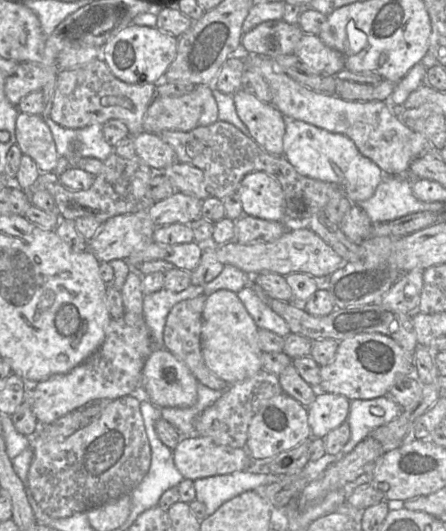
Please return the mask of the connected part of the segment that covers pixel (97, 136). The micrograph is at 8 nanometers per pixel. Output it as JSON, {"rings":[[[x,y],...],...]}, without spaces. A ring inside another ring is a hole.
{"rings":[[[50,118],[45,123],[52,133],[58,156],[66,157],[70,168],[76,168],[76,163],[81,158],[92,157],[103,162],[114,152],[114,147],[104,139],[103,124],[70,129],[60,126]]]}

